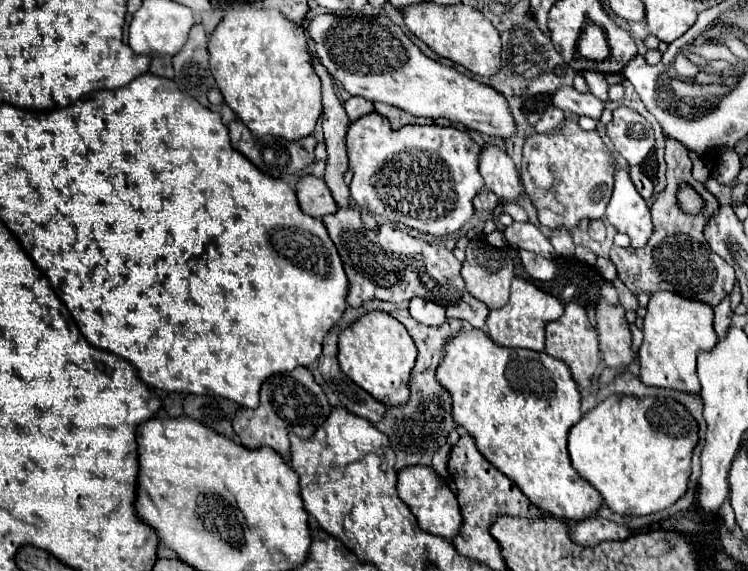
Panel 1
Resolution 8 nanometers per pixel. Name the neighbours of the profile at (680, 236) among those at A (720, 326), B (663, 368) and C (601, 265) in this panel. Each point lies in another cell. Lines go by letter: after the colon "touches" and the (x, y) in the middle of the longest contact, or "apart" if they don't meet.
A: touches (720, 301)
B: touches (683, 296)
C: touches (615, 267)

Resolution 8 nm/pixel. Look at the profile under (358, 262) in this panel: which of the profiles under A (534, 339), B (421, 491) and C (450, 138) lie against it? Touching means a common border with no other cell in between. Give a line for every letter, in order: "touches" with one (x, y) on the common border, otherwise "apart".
A: touches (485, 320)
B: apart
C: touches (397, 225)

